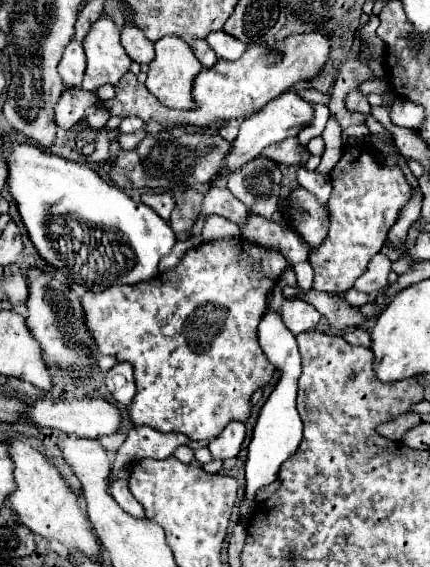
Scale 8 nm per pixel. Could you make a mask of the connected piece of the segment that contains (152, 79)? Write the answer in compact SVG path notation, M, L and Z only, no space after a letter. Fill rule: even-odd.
M164 36L154 46L156 46L156 58L150 62L150 70L148 70L148 78L146 78L146 88L164 106L176 108L176 110L188 110L190 106L194 106L192 94L190 94L192 80L202 70L202 64L198 62L194 52L190 50L190 44L184 38Z

